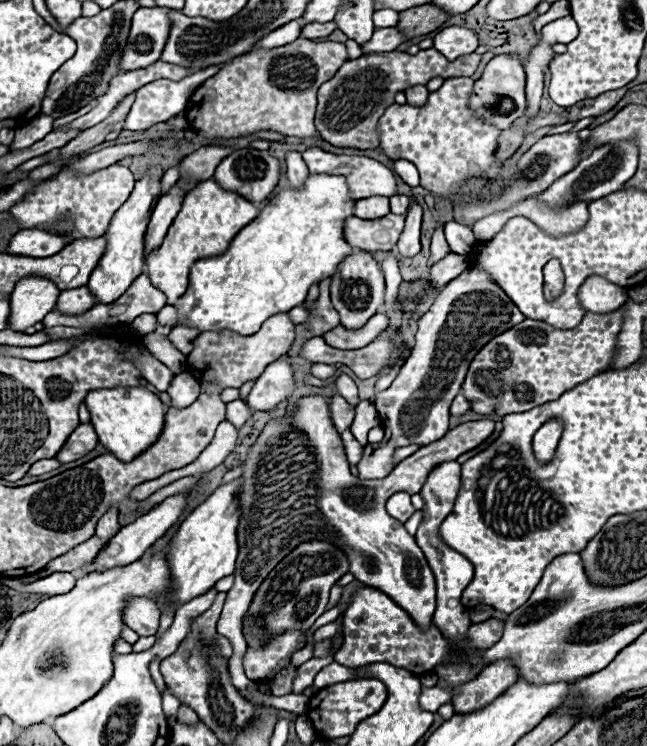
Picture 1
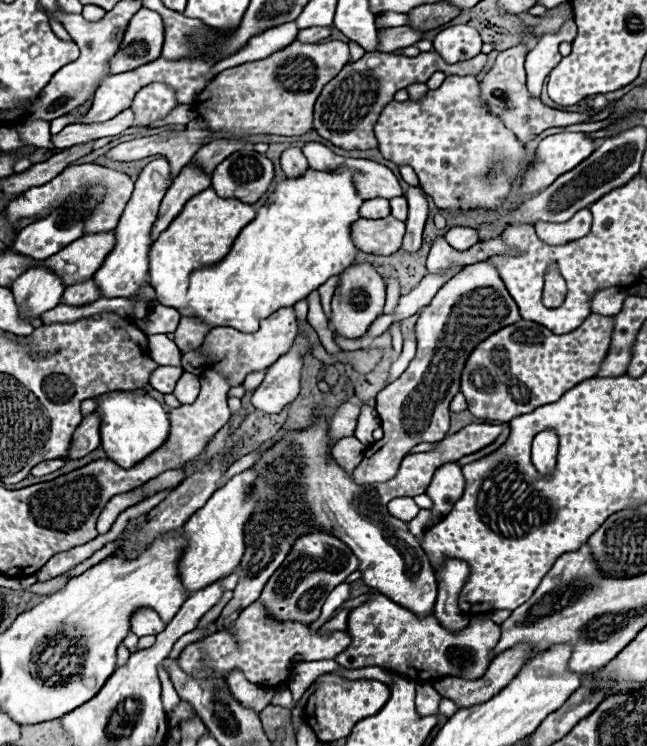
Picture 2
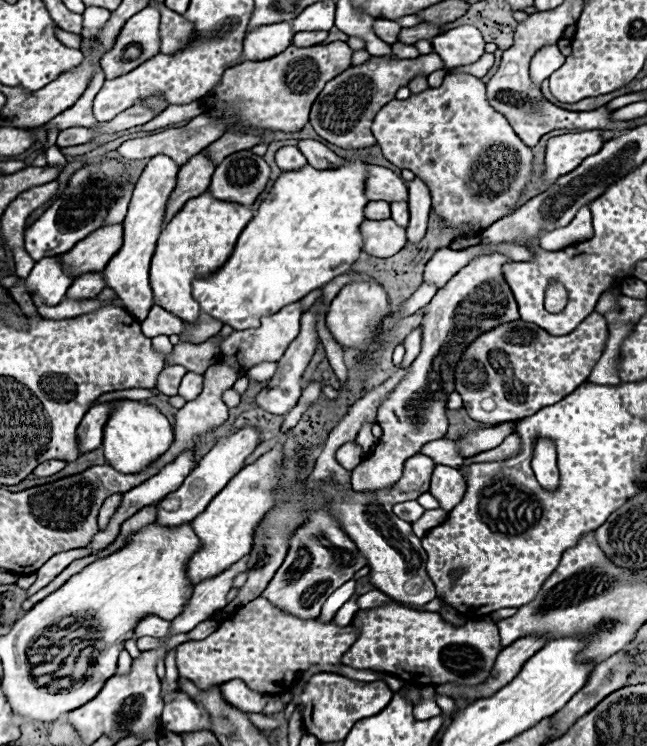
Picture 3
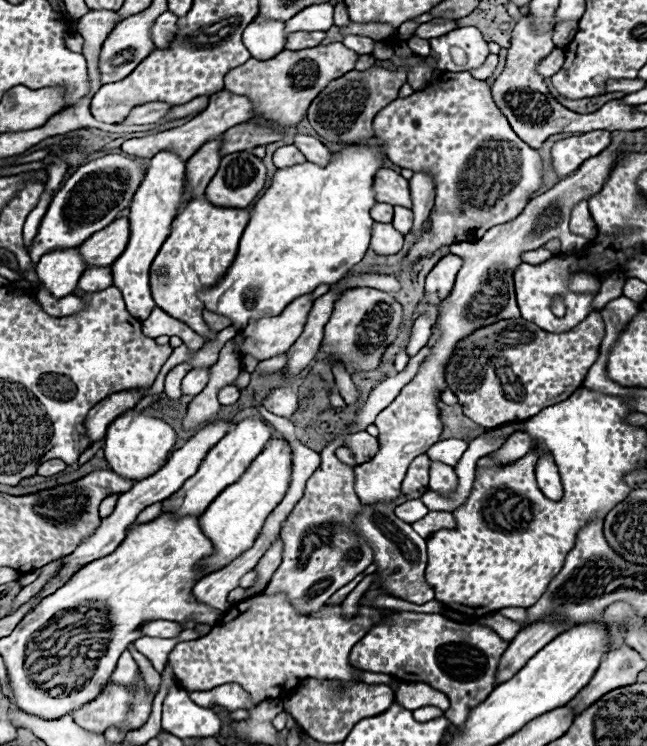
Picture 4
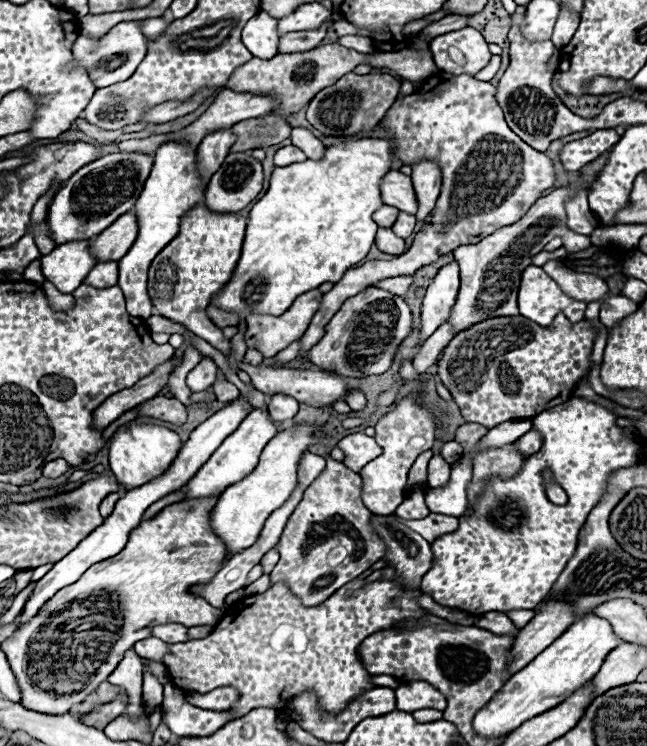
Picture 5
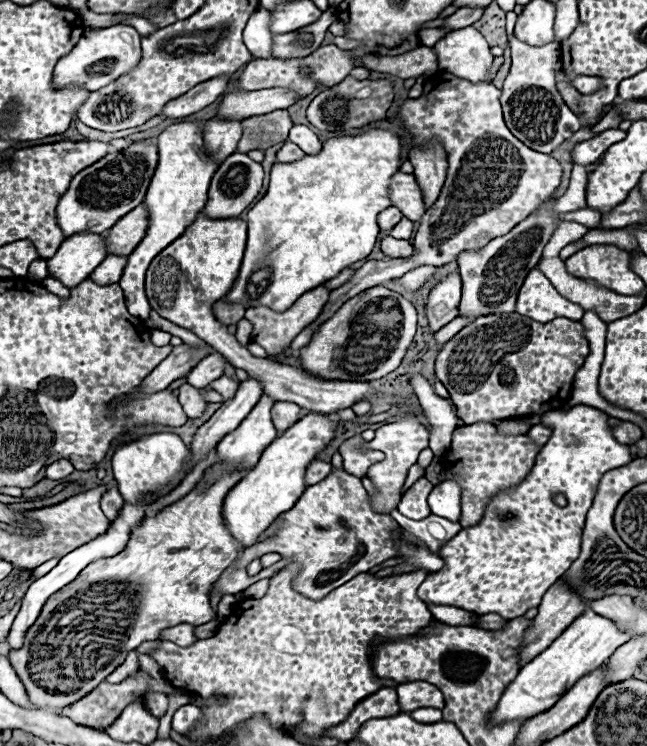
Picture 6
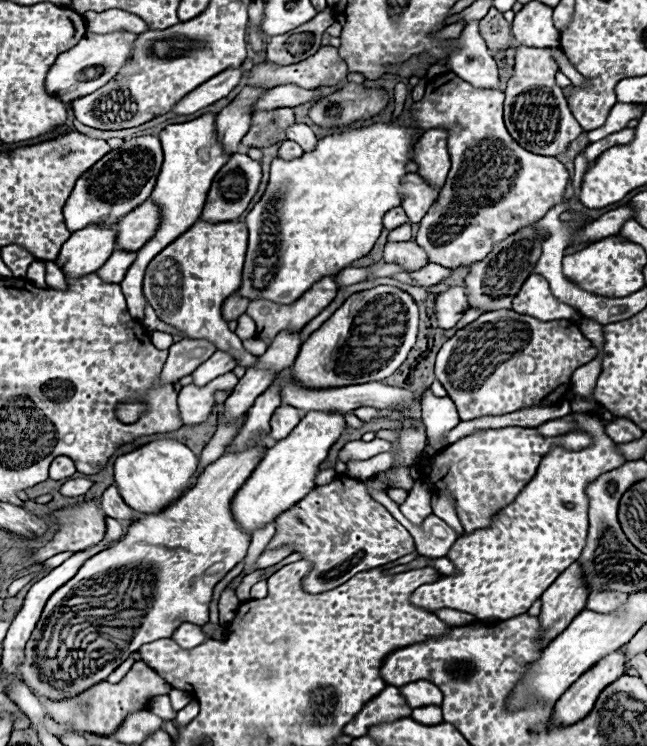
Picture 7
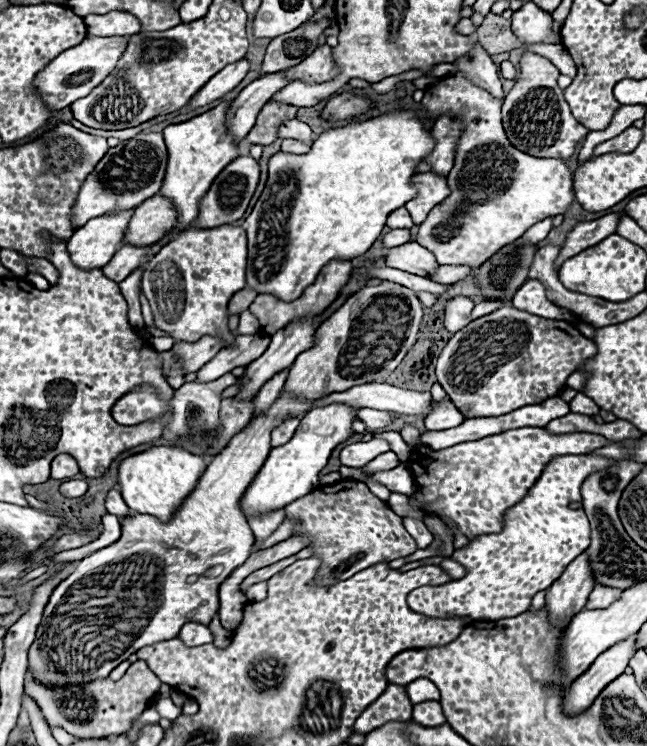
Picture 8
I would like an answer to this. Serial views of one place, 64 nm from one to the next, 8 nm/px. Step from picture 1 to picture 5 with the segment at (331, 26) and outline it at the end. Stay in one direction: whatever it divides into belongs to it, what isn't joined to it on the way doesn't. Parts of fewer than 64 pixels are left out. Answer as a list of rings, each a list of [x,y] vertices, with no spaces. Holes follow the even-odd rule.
[[[326,28],[304,30],[304,32],[288,32],[280,36],[278,52],[304,52],[316,48],[326,36]]]

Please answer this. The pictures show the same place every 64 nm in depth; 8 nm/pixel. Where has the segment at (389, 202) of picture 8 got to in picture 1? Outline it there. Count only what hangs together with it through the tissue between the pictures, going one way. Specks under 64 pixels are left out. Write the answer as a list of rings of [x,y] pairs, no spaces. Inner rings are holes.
[[[330,174],[308,176],[304,188],[286,188],[278,196],[270,198],[266,208],[262,208],[262,212],[232,238],[224,254],[208,256],[192,264],[188,290],[172,304],[178,312],[174,326],[196,328],[200,332],[230,330],[240,336],[250,336],[256,334],[262,322],[270,316],[304,304],[308,288],[330,276],[336,270],[336,264],[352,252],[352,246],[342,238],[342,224],[348,216],[352,216],[354,202],[356,200],[348,196],[346,180]]]

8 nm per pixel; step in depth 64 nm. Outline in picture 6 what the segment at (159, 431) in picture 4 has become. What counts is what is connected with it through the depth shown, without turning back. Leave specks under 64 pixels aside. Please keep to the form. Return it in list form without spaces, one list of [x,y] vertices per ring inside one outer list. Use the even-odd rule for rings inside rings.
[[[154,432],[154,434],[140,434],[136,440],[120,442],[112,456],[114,478],[118,482],[118,490],[124,500],[136,500],[136,496],[144,496],[144,492],[156,492],[156,500],[166,496],[170,490],[178,486],[180,468],[188,462],[188,446],[180,440],[180,436],[172,432]]]

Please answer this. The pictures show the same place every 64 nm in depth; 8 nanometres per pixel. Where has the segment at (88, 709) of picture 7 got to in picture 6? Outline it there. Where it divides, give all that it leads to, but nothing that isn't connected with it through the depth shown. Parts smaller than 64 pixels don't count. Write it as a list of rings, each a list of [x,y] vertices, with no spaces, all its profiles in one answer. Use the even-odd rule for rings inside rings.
[[[138,670],[132,678],[120,682],[120,684],[108,684],[108,682],[100,682],[88,696],[84,696],[84,700],[78,700],[76,704],[70,704],[68,708],[64,708],[60,714],[62,716],[68,716],[72,720],[76,720],[76,724],[88,724],[90,728],[100,728],[104,730],[106,726],[110,726],[118,714],[130,704],[134,702],[136,696],[144,696],[144,692],[148,688],[154,688],[154,690],[160,690],[160,692],[168,692],[168,682],[166,680],[154,680],[152,676],[148,676],[146,672]]]

